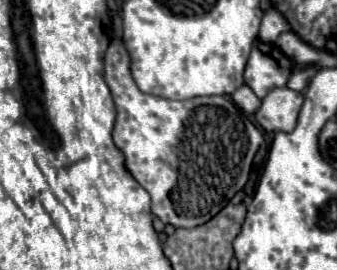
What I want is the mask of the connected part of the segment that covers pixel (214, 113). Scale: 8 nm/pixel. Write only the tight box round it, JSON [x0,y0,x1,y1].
[105,19,263,229]

